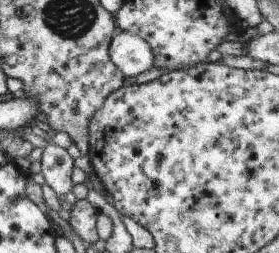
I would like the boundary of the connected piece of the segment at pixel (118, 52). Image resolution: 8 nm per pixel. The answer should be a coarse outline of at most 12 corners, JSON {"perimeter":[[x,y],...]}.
{"perimeter":[[113,34],[108,55],[125,79],[154,65],[146,41]]}

